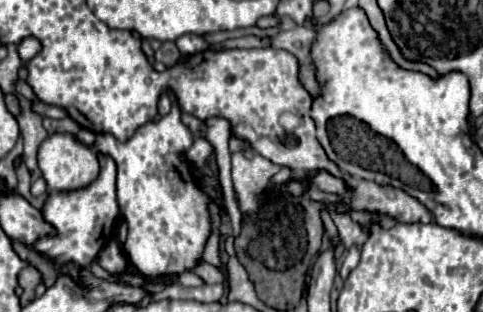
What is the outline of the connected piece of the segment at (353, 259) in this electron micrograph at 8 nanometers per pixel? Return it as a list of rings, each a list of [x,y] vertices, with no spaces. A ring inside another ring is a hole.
[[[349,248],[349,254],[347,254],[347,258],[345,258],[345,262],[343,262],[341,270],[339,270],[341,278],[345,280],[345,278],[349,276],[349,272],[351,272],[357,264],[359,264],[359,250],[357,250],[357,248]]]

